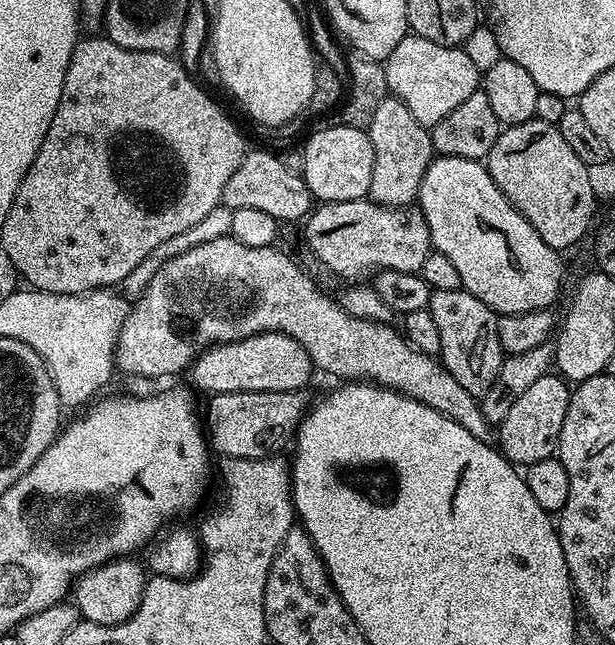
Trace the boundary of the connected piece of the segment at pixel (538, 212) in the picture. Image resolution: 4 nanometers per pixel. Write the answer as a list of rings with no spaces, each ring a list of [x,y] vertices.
[[[535,118],[507,125],[488,152],[486,167],[498,190],[534,226],[546,246],[572,248],[587,234],[598,197],[590,186],[588,166],[574,154],[557,125]]]

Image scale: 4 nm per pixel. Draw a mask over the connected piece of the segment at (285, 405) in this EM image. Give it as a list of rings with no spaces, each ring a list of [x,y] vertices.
[[[218,392],[211,397],[208,404],[208,420],[206,416],[206,432],[210,437],[213,449],[221,452],[221,457],[233,460],[263,460],[280,450],[284,443],[295,437],[300,421],[309,411],[310,400],[299,392]]]

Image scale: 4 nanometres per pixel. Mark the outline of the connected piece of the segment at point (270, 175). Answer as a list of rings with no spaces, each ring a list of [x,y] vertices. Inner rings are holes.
[[[249,151],[244,161],[230,174],[226,186],[222,186],[220,204],[231,209],[255,209],[266,211],[278,222],[300,220],[313,211],[314,197],[304,184],[304,177],[299,171],[292,171],[284,165],[283,159],[272,152]]]

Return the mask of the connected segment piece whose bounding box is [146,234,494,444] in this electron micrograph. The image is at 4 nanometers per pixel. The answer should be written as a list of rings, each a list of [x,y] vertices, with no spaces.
[[[229,234],[214,238],[214,242],[202,242],[202,246],[194,246],[170,258],[158,267],[168,268],[168,272],[164,274],[166,288],[172,290],[172,294],[176,292],[176,298],[172,296],[170,308],[160,308],[160,312],[154,312],[150,308],[150,316],[146,318],[168,318],[168,324],[160,326],[166,326],[176,338],[176,342],[188,348],[191,360],[200,355],[198,346],[203,346],[206,350],[206,342],[212,343],[213,346],[233,344],[236,340],[257,336],[260,332],[285,332],[304,347],[319,371],[321,368],[332,376],[344,376],[340,378],[347,378],[352,382],[371,382],[386,388],[395,388],[397,392],[403,392],[405,396],[414,398],[438,410],[446,418],[458,422],[458,426],[470,430],[470,434],[474,434],[474,438],[484,444],[493,443],[494,428],[486,422],[479,399],[471,396],[466,386],[460,385],[454,374],[445,370],[437,357],[427,356],[413,348],[397,329],[395,332],[391,328],[391,323],[363,320],[348,313],[340,302],[335,299],[332,301],[326,293],[319,292],[315,282],[286,253],[279,252],[277,248],[246,246]]]

